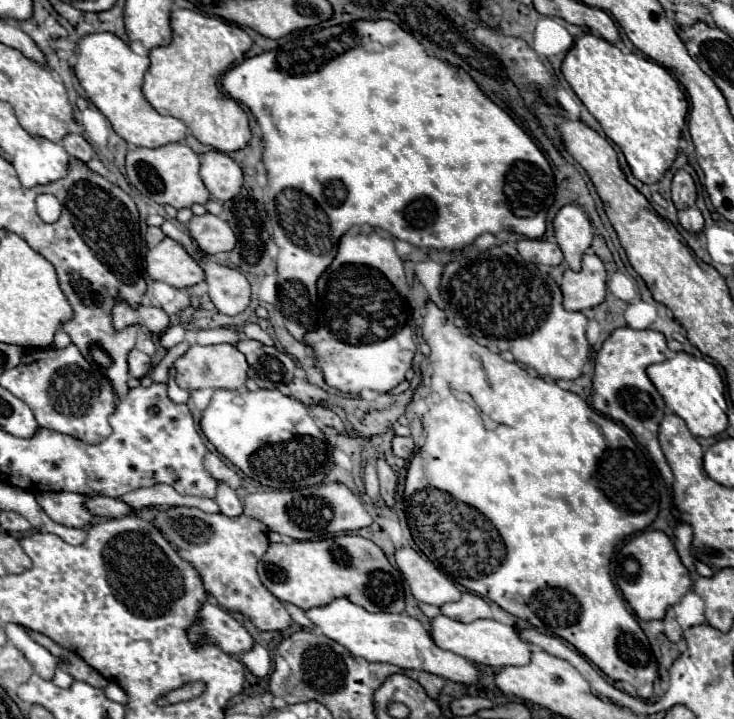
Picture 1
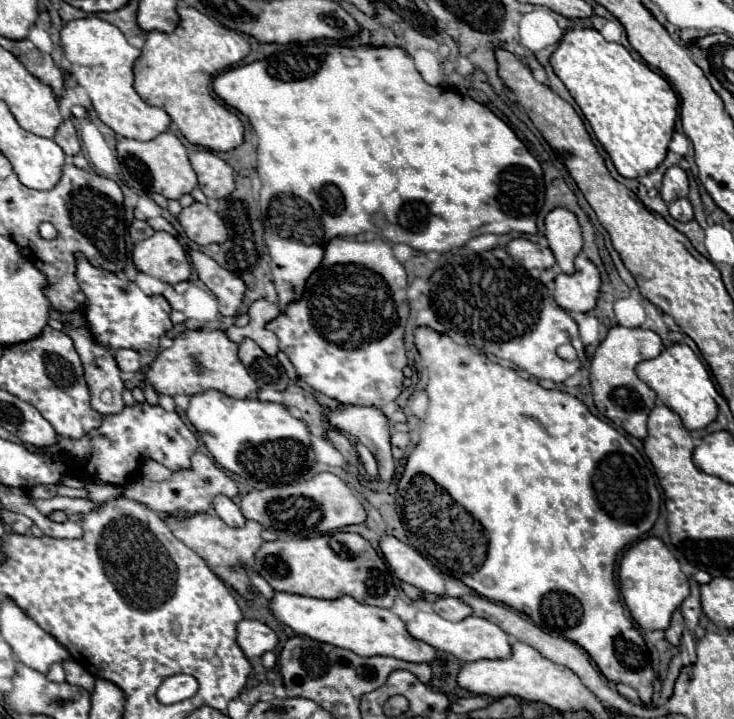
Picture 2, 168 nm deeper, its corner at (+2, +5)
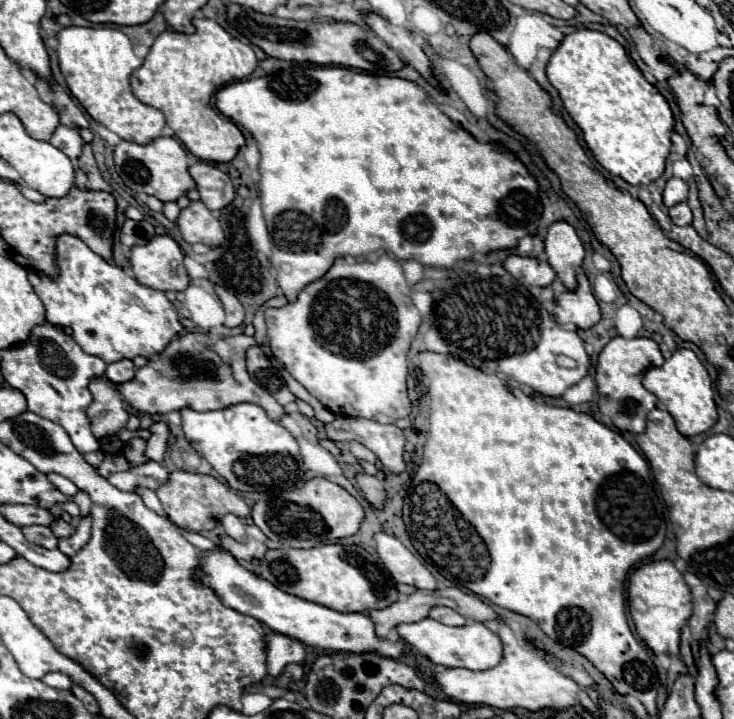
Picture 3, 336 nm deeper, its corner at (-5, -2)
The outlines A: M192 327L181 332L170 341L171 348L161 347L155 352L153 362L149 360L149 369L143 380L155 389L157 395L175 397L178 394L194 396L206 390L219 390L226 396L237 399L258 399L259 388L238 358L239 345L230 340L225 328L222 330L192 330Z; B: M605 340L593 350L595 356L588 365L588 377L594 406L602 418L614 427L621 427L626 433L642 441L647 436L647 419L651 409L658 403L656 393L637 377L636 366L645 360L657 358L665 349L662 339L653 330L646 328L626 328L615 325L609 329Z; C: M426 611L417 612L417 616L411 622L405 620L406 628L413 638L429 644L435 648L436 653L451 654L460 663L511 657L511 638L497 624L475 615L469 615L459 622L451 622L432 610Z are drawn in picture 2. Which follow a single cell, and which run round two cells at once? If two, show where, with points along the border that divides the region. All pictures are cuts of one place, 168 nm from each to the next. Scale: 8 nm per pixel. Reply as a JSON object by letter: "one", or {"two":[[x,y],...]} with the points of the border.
{"A":"one","B":"one","C":"one"}

